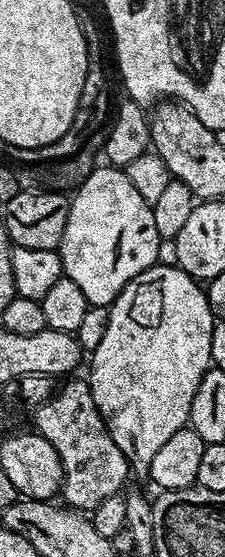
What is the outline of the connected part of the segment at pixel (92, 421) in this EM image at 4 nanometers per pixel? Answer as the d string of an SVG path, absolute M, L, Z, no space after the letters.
M69 378L59 384L58 390L45 403L35 408L35 430L50 441L61 458L64 471L62 499L67 506L81 512L91 512L93 507L106 497L121 494L124 482L128 479L130 464L128 458L114 445L104 419L94 405L87 382L83 378Z

